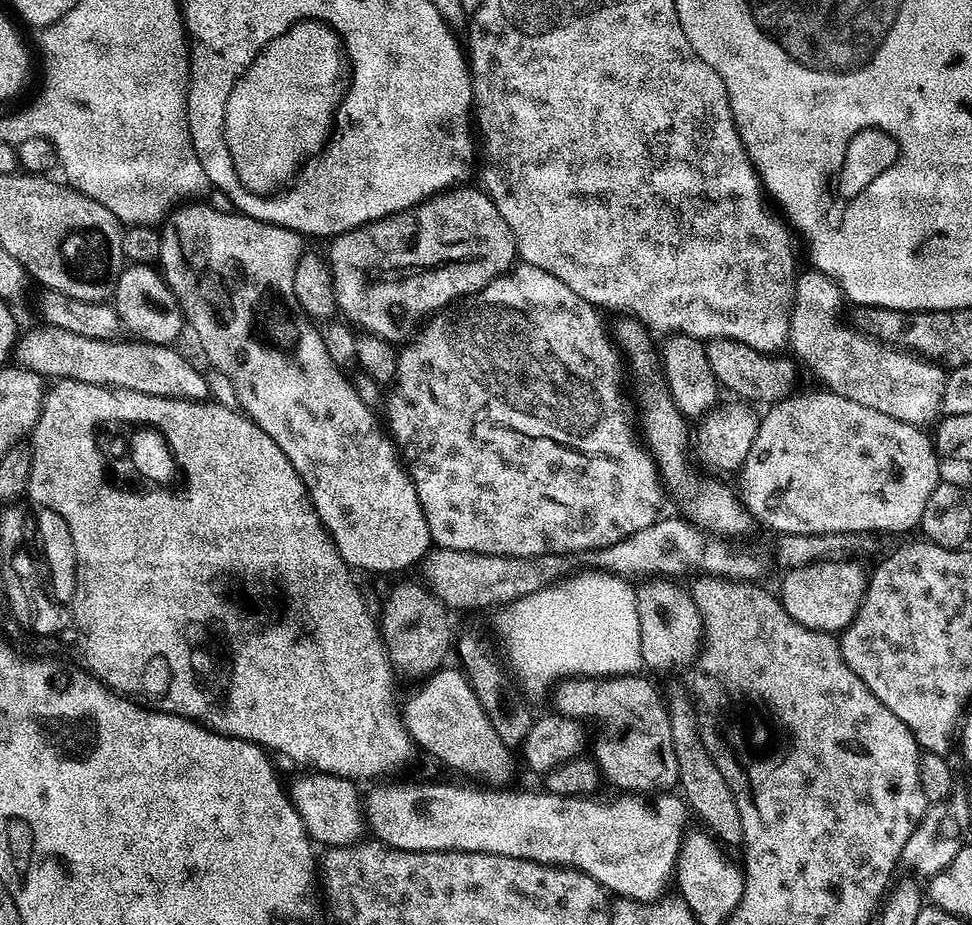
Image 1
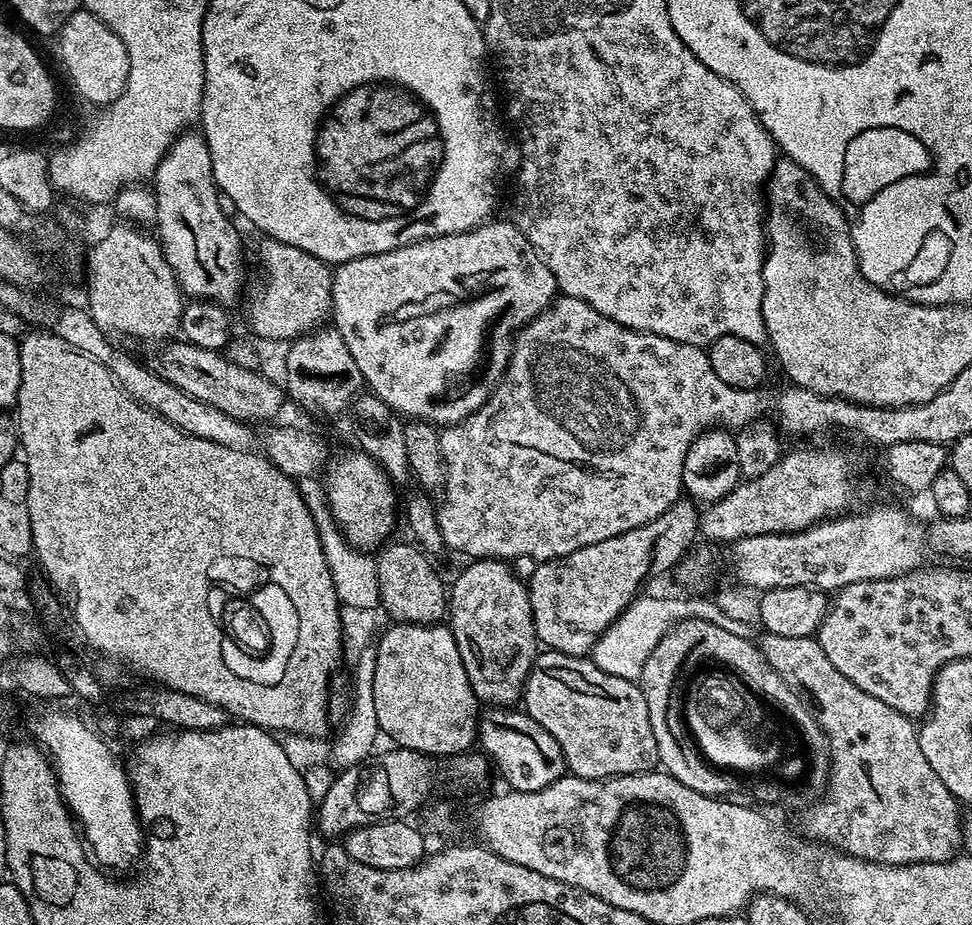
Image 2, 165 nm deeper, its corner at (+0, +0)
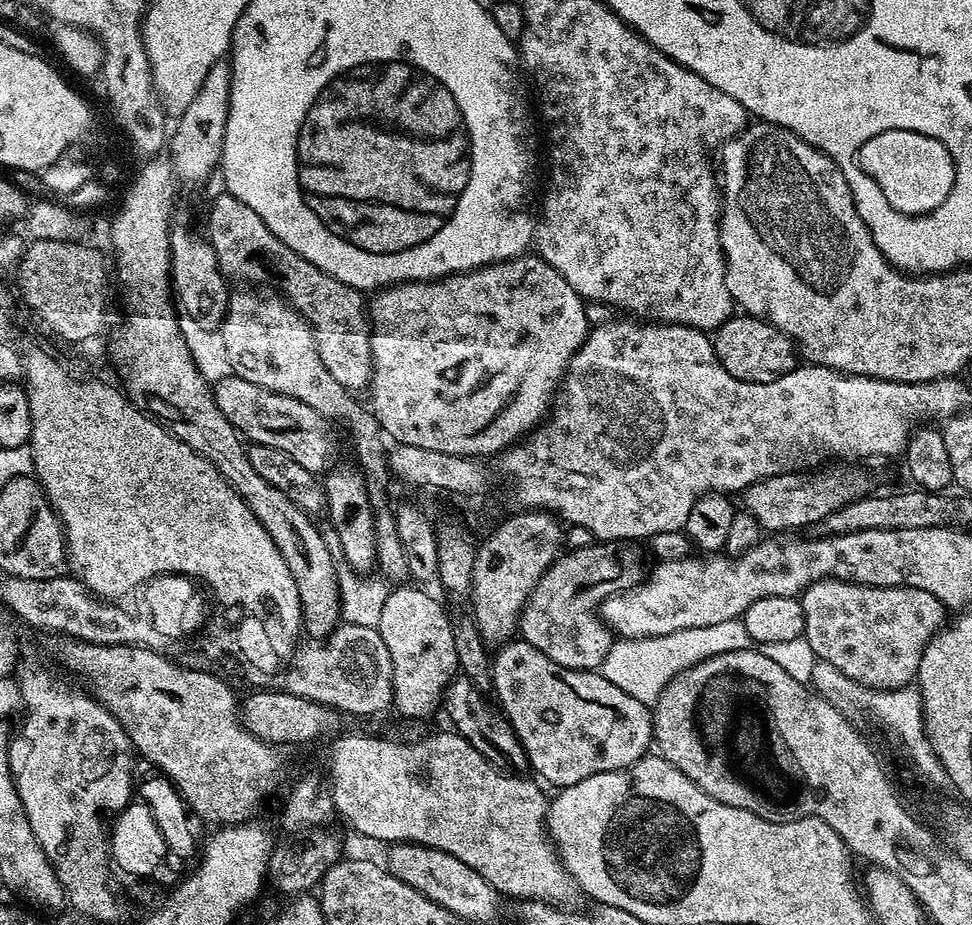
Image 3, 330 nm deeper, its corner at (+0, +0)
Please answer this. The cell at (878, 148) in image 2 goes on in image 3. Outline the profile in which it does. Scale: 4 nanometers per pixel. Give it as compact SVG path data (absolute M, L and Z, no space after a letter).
M890 132L890 134L884 134L884 136L875 136L870 142L862 142L852 152L845 152L844 159L842 161L844 168L853 168L856 172L864 172L864 180L872 180L872 188L880 188L880 204L888 204L892 206L894 210L900 206L902 210L926 210L926 208L932 208L936 206L948 192L950 184L952 184L952 164L950 164L950 158L948 154L944 152L944 148L934 142L934 140L928 140L928 138L922 138L922 136L916 136L916 132Z

